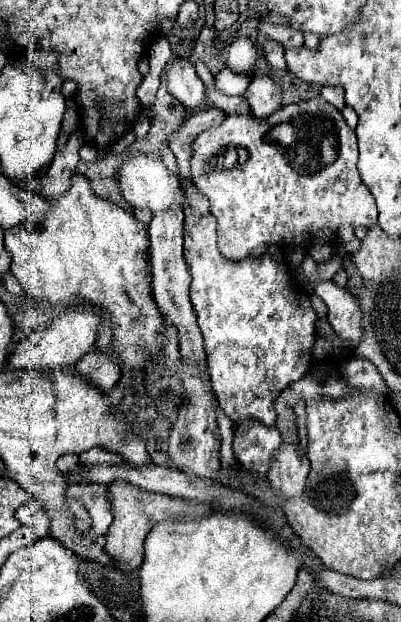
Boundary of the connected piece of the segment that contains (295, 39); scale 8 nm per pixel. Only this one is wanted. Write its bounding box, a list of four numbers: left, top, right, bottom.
[258,21,304,49]

